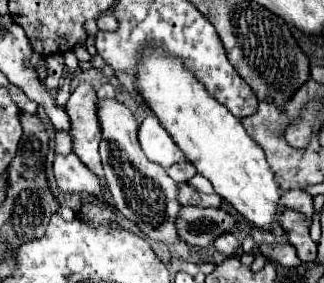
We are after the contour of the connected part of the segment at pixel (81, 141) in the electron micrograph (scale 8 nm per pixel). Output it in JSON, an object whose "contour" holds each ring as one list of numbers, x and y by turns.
{"contour":[[82,82,70,96,66,104,66,114,70,118,70,134,74,154,100,178,100,186,106,190,102,162,98,154,100,144,100,124,96,116,96,90,92,84]]}

